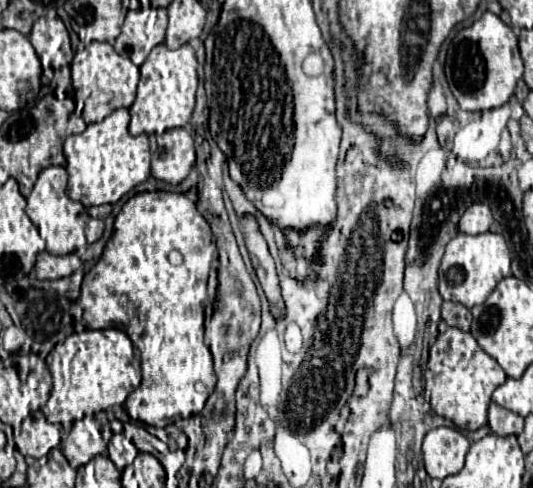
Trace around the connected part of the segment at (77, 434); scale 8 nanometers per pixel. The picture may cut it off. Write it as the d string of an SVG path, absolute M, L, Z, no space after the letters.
M91 415L73 423L71 433L61 441L61 451L73 469L87 465L93 457L107 453L107 443L113 437L107 415Z

